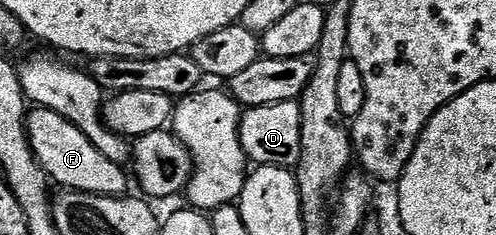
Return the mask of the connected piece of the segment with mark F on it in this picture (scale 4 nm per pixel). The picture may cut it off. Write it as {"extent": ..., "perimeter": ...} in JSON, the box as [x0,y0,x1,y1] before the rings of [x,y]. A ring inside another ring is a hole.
{"extent":[26,107,128,196],"perimeter":[[[40,107],[28,115],[26,122],[33,154],[48,177],[60,184],[60,189],[95,192],[99,196],[122,196],[128,191],[127,176],[123,173],[126,171],[120,165],[109,162],[109,158],[105,158],[105,154],[101,154],[101,150],[97,150],[97,146],[93,146],[93,142],[89,142],[77,126],[73,126],[73,122],[53,110]]]}

